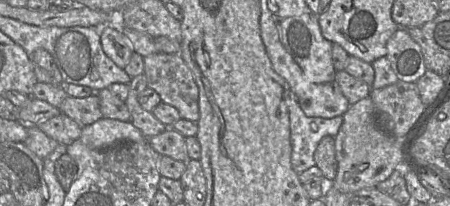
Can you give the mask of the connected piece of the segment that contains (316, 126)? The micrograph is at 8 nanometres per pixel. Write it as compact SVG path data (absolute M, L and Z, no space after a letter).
M295 96L287 99L292 146L291 165L297 174L315 165L314 152L324 136L335 137L342 125L343 115L333 118L307 117Z

